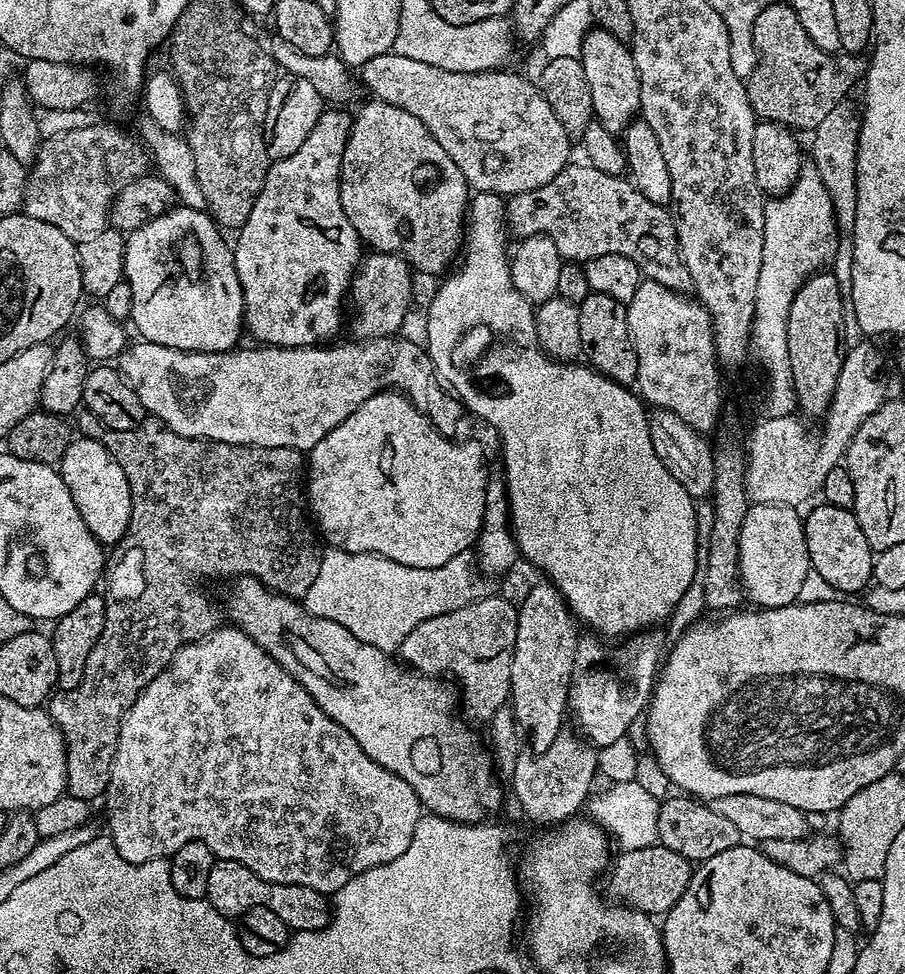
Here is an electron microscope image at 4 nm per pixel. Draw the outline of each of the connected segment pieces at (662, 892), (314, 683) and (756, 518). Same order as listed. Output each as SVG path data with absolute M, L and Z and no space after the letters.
M657 842L642 850L621 851L619 855L617 860L615 857L611 861L606 872L607 895L613 901L660 918L672 909L674 902L678 902L682 894L686 894L694 864L693 861L682 858L682 854L674 854L674 850L666 850Z
M253 576L239 577L233 584L236 585L228 596L227 619L229 616L235 627L258 642L258 646L262 646L286 674L296 679L314 702L318 702L320 709L334 718L334 722L338 722L338 726L342 726L342 730L346 730L346 734L378 762L378 766L390 770L390 774L398 774L402 782L407 782L431 815L457 820L460 824L478 824L487 821L491 812L499 810L504 792L500 789L502 784L493 757L485 741L483 744L479 734L467 728L472 726L458 715L457 693L444 685L447 683L443 679L421 676L389 653L354 638L346 626L338 626L338 622L330 622L330 618L318 618L299 599L272 592Z
M752 504L746 514L746 522L742 522L742 530L738 538L738 566L740 567L740 587L743 595L753 600L757 609L781 608L782 606L790 606L797 603L801 599L800 591L804 588L804 583L810 577L810 565L808 563L808 551L806 550L806 538L804 537L804 522L801 513L797 509L790 506L782 506L781 504Z

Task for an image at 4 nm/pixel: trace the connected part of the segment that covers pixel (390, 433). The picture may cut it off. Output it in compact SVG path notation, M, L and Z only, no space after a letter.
M385 390L366 398L346 422L334 426L314 446L306 456L306 504L314 517L315 527L319 535L333 548L340 548L343 552L369 552L390 558L394 562L402 562L402 566L414 566L415 568L441 568L454 558L454 554L462 554L469 551L480 538L480 527L484 521L486 510L486 486L490 469L484 465L484 448L476 440L468 440L465 444L455 444L455 439L444 436L428 421L424 415L414 407L411 400L403 392Z

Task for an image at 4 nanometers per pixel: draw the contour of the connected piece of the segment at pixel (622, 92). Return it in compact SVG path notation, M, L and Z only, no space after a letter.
M593 27L582 42L579 56L590 82L592 115L606 130L620 134L637 119L640 111L640 75L634 66L631 47L606 30Z

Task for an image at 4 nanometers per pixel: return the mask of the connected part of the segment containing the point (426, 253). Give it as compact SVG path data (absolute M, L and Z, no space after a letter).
M375 98L369 101L361 106L360 113L352 116L350 138L342 154L342 210L346 210L350 226L354 226L367 247L369 244L369 249L401 256L417 273L443 277L449 271L448 264L457 263L466 243L466 217L470 205L468 181L462 170L458 170L454 158L438 146L438 138L434 138L414 114L406 114L406 110L398 110L398 106L390 106Z

